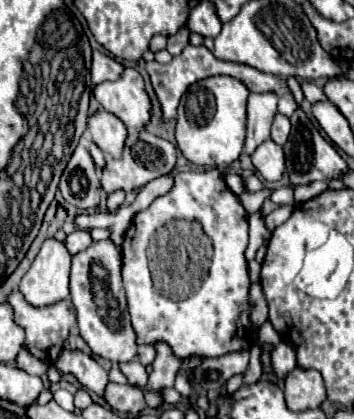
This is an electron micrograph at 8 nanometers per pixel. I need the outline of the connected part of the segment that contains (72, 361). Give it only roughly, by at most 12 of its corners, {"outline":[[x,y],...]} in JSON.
{"outline":[[80,351],[60,353],[54,363],[82,387],[104,395],[108,373]]}

